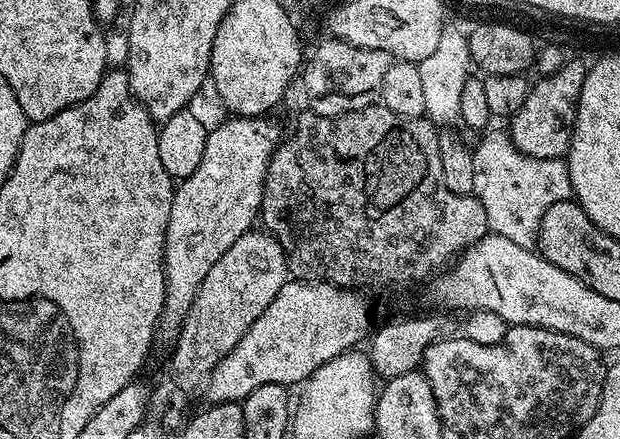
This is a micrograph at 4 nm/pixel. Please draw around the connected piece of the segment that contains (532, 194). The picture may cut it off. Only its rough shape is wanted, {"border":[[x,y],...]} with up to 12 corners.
{"border":[[506,130],[472,150],[487,228],[538,242],[550,205],[572,196],[566,162],[535,158]]}

